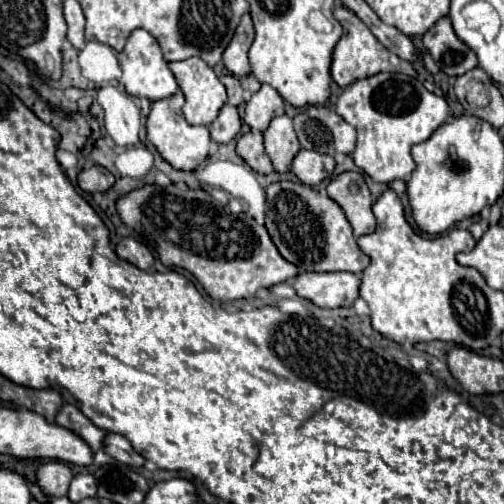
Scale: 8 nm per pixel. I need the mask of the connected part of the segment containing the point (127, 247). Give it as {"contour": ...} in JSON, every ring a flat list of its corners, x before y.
{"contour":[[122,238,118,242,118,246,116,246,116,254,122,260,138,266,140,270,148,270,154,264,152,252,144,244,140,244,138,240,134,240,134,238]]}

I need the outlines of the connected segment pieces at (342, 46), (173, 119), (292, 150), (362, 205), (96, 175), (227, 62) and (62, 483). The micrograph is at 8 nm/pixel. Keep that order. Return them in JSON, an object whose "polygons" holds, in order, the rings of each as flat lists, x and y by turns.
{"polygons":[[[346,6,334,8,334,18,342,24,344,34,338,40,334,52,332,52,332,66,330,66,330,74,334,78,334,82,342,88,350,86,354,80,366,78,366,76,374,76,378,72,402,72,408,76,418,76,418,72,414,70,414,66,402,58,398,58,392,50,388,50,372,32,370,28]],[[176,92,174,96,162,98,152,102,152,110,148,114,146,130,148,130,148,140,156,146,160,156,174,168,174,170,196,170,202,166,208,158,208,148,210,148,210,132,206,126,192,126,184,120,182,116,182,104,184,104,184,94]],[[282,114,272,118,270,126,264,130,264,146,266,146,266,154,274,164,274,170,286,172,290,168,292,158,300,150,300,142,296,138,290,116]],[[342,172,326,186,328,196,344,210,354,234,368,234,376,228,372,214,372,196,360,172]],[[94,164,90,168,80,170,76,182,84,192,106,192,114,184,114,176,104,166]],[[244,14,228,48,222,54,224,66,234,74,234,76,248,76,250,74,250,60,248,60,248,48,252,44,254,30,252,30,252,20,250,14]],[[64,462,42,464,36,474,36,482,40,482,40,486,44,486,44,494,52,494,56,498,62,498,68,494,72,478,74,478,74,474,72,474,70,466]]]}

